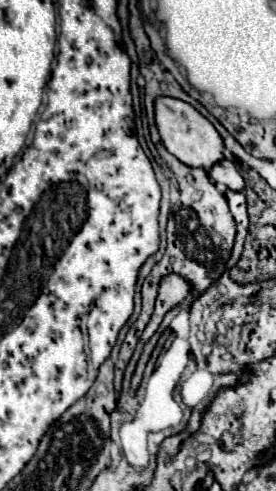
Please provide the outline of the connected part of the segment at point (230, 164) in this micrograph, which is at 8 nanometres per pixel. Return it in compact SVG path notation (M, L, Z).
M222 159L220 163L216 163L216 167L210 167L208 173L214 183L222 183L232 191L244 191L244 179L236 167L236 161Z

